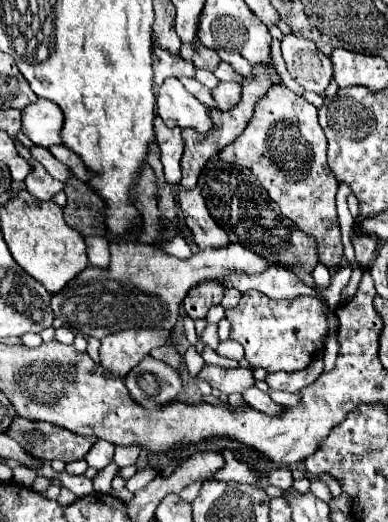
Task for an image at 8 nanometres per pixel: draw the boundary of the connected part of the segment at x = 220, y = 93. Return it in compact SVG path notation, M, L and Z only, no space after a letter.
M219 82L219 86L213 90L213 98L221 110L229 110L241 102L241 84Z

